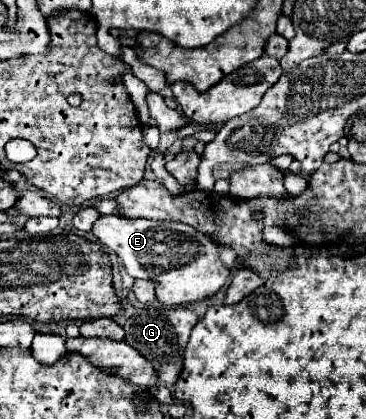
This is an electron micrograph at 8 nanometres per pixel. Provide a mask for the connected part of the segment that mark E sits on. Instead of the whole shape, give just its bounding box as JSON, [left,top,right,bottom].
[92,215,230,307]

